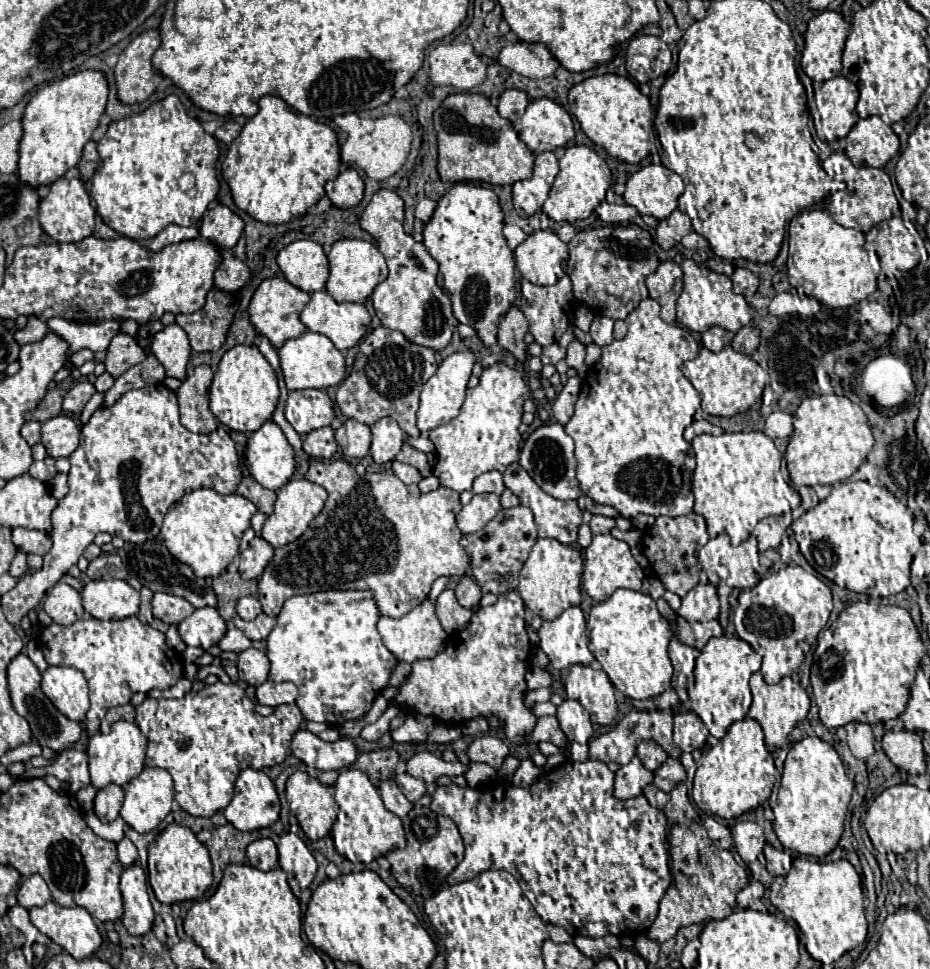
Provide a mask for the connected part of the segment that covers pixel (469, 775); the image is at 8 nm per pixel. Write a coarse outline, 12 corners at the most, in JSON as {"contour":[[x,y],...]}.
{"contour":[[469,762],[463,776],[469,786],[495,778],[489,764]]}

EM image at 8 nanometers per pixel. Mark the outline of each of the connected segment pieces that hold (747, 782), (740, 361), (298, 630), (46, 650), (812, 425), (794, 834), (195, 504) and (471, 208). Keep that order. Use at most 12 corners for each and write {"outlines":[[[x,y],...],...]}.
{"outlines":[[[753,718],[697,760],[691,796],[729,820],[771,796],[777,768]],[[731,346],[703,348],[681,372],[713,416],[761,398],[769,374]],[[369,590],[285,600],[273,682],[313,722],[361,720],[399,660]],[[81,618],[41,630],[49,666],[89,682],[87,730],[135,692],[183,678],[165,634]],[[845,396],[805,398],[785,460],[795,486],[847,480],[873,434]],[[793,742],[773,828],[791,852],[833,852],[853,782],[829,742]],[[211,488],[165,514],[169,552],[201,578],[239,552],[255,504]],[[455,182],[423,228],[457,320],[487,346],[515,300],[491,188]]]}

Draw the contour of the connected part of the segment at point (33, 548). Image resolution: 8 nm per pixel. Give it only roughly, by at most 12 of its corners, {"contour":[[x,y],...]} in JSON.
{"contour":[[15,528],[11,536],[19,552],[47,554],[47,532]]}

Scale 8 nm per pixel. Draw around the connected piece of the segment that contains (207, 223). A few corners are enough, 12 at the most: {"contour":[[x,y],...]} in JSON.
{"contour":[[223,204],[207,210],[201,236],[227,250],[245,228],[239,214]]}

